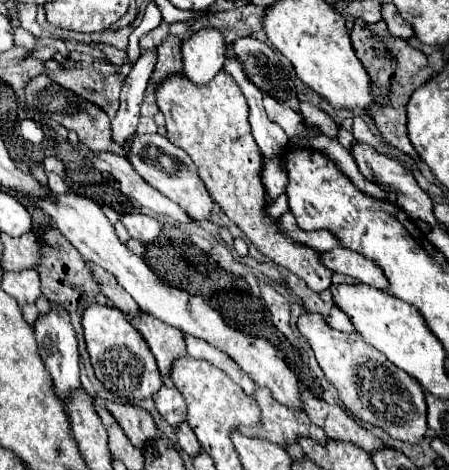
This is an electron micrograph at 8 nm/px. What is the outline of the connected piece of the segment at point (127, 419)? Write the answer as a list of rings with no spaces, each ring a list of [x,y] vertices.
[[[105,401],[105,405],[135,447],[141,449],[147,439],[151,439],[159,433],[153,423],[153,417],[145,409],[141,409],[137,405],[115,403],[115,401]]]

